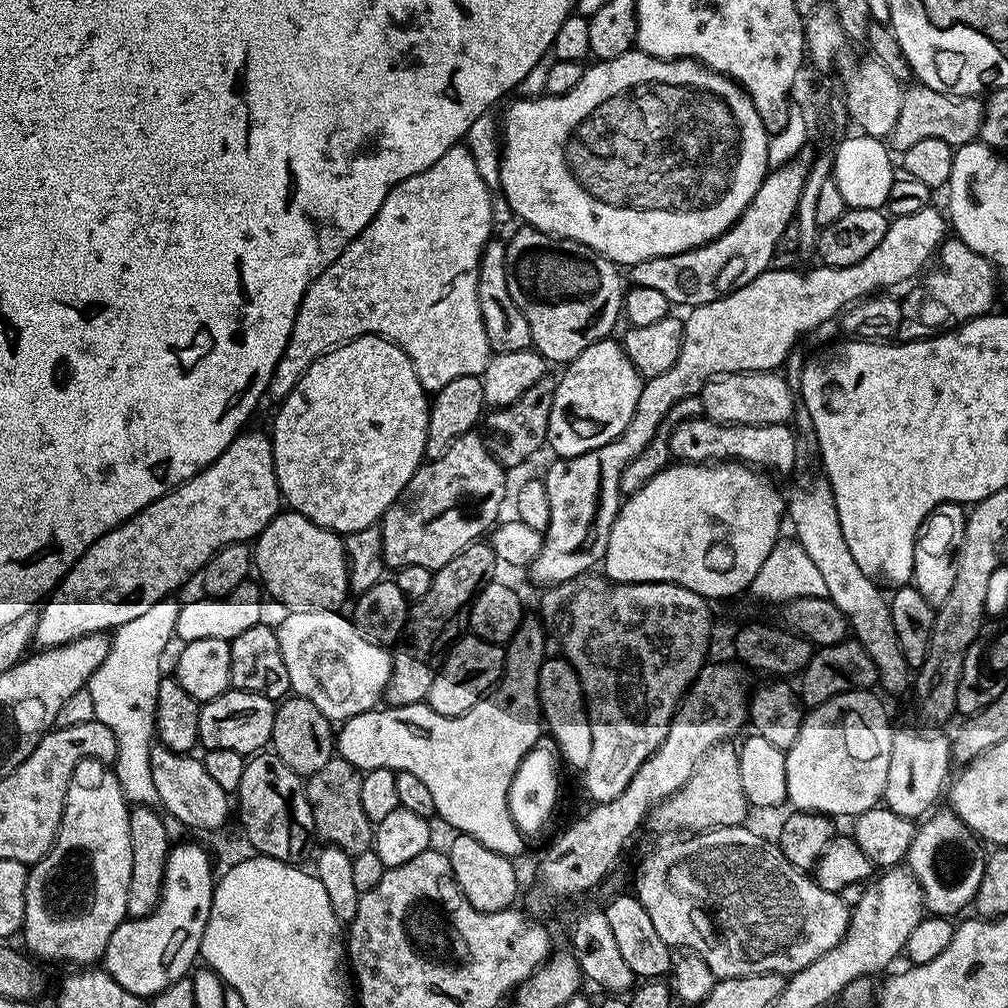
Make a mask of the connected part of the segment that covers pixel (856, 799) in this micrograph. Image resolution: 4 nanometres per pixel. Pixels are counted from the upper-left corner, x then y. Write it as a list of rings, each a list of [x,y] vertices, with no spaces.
[[[872,690],[847,692],[805,715],[802,730],[798,730],[798,738],[794,738],[794,746],[786,750],[787,803],[792,804],[793,809],[822,812],[833,818],[855,818],[883,801],[894,728],[888,725],[888,712],[876,694]]]

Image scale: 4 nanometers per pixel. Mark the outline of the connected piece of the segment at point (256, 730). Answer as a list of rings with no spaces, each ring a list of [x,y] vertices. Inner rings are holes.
[[[229,690],[201,707],[198,718],[200,744],[205,749],[238,750],[245,758],[261,751],[271,741],[276,704],[262,694]]]

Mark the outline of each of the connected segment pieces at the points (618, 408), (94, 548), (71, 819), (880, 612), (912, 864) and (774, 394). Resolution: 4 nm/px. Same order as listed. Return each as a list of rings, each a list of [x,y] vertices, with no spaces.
[[[609,338],[594,342],[594,346],[586,346],[578,358],[563,369],[564,377],[559,377],[554,394],[554,407],[550,409],[550,426],[548,427],[547,447],[556,451],[557,457],[577,456],[590,450],[598,450],[598,446],[606,446],[614,438],[626,430],[626,426],[634,418],[638,406],[638,394],[642,387],[640,372],[632,365],[624,352],[623,343],[619,339]]]
[[[245,431],[237,436],[231,446],[213,464],[206,465],[197,476],[190,478],[185,484],[179,484],[178,487],[173,488],[171,492],[167,492],[162,498],[150,502],[150,506],[146,506],[141,512],[131,516],[130,519],[123,520],[114,530],[102,534],[102,538],[95,540],[84,551],[82,558],[78,558],[78,562],[74,562],[74,566],[69,568],[68,572],[64,575],[64,579],[56,585],[54,591],[43,601],[42,607],[39,609],[40,617],[38,618],[34,641],[37,649],[62,646],[66,642],[74,642],[86,634],[94,634],[95,632],[111,633],[116,628],[122,626],[123,623],[131,622],[134,618],[141,617],[146,610],[150,609],[150,606],[159,602],[159,600],[167,600],[173,594],[176,594],[174,592],[178,591],[195,572],[197,575],[197,573],[203,570],[210,562],[210,558],[216,552],[222,551],[228,544],[248,544],[255,541],[262,530],[266,530],[268,523],[282,511],[280,487],[278,486],[278,478],[274,474],[272,441],[265,433],[263,436],[260,432],[247,432]]]
[[[83,760],[76,764],[64,799],[64,813],[56,841],[38,863],[31,865],[26,882],[26,914],[24,915],[23,947],[33,957],[57,960],[68,966],[92,966],[103,957],[110,934],[128,916],[126,894],[130,894],[130,805],[118,786],[115,771],[105,761]]]
[[[804,473],[796,480],[796,485],[786,496],[786,516],[792,519],[794,539],[809,555],[814,566],[825,579],[827,599],[842,610],[848,620],[853,637],[874,659],[879,687],[890,694],[904,691],[912,682],[912,672],[905,656],[898,646],[893,618],[890,617],[889,601],[880,592],[881,587],[859,569],[846,545],[841,522],[838,519],[837,504],[834,502],[833,488],[823,473]]]
[[[936,810],[931,813],[917,827],[914,834],[914,842],[910,842],[910,850],[908,851],[908,858],[906,867],[918,883],[920,889],[924,892],[924,907],[929,913],[937,916],[946,916],[949,918],[955,917],[955,912],[960,912],[964,907],[971,905],[976,899],[976,891],[982,882],[982,870],[984,869],[984,862],[986,859],[985,849],[982,847],[982,841],[975,832],[966,827],[961,822],[956,813],[951,810],[940,812]]]
[[[779,371],[723,372],[706,382],[699,394],[704,415],[719,424],[788,424],[794,416],[794,393]]]

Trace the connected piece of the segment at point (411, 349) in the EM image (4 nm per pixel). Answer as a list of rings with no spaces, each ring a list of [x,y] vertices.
[[[464,146],[446,150],[446,154],[442,154],[442,158],[438,158],[438,162],[434,162],[434,166],[422,170],[422,174],[414,174],[395,184],[386,194],[378,214],[374,214],[371,222],[350,241],[346,250],[342,250],[342,254],[338,254],[336,261],[306,290],[298,314],[294,318],[294,326],[290,330],[286,350],[282,354],[282,358],[278,358],[278,366],[274,366],[274,374],[268,383],[267,395],[273,396],[273,401],[276,402],[285,400],[290,394],[290,390],[294,390],[294,386],[302,378],[302,374],[306,374],[306,370],[319,356],[323,356],[331,348],[336,348],[348,340],[357,340],[359,336],[382,336],[391,344],[398,345],[406,354],[406,358],[410,358],[410,362],[414,366],[414,374],[418,374],[418,382],[422,382],[425,393],[428,394],[435,394],[438,390],[442,390],[442,386],[454,382],[454,378],[483,377],[490,359],[490,349],[486,338],[486,326],[482,322],[482,310],[478,306],[478,270],[484,248],[494,236],[494,232],[492,232],[492,230],[494,231],[492,197],[493,193],[489,189],[488,181],[484,180],[482,174],[479,173],[474,158]]]

